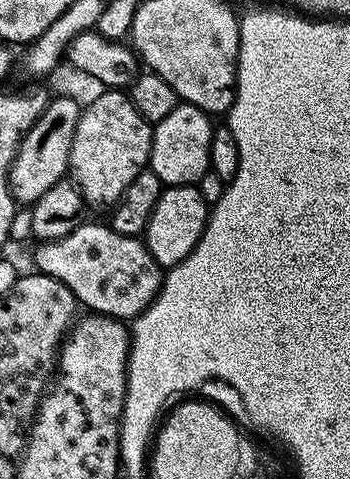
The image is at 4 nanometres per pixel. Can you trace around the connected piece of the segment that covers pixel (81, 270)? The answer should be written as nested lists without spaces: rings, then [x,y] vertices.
[[[79,223],[59,240],[40,244],[35,253],[34,268],[68,285],[76,298],[82,304],[84,301],[93,312],[131,319],[159,296],[161,266],[151,258],[146,244],[135,245],[134,236],[117,233],[103,225]]]

